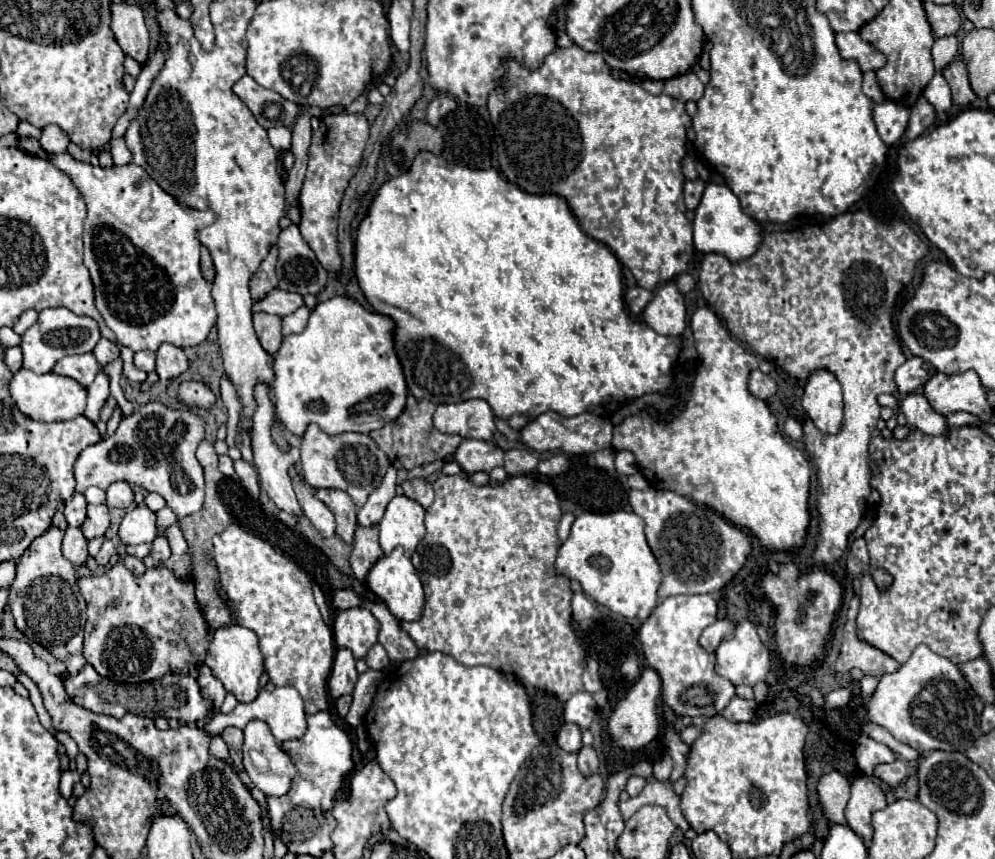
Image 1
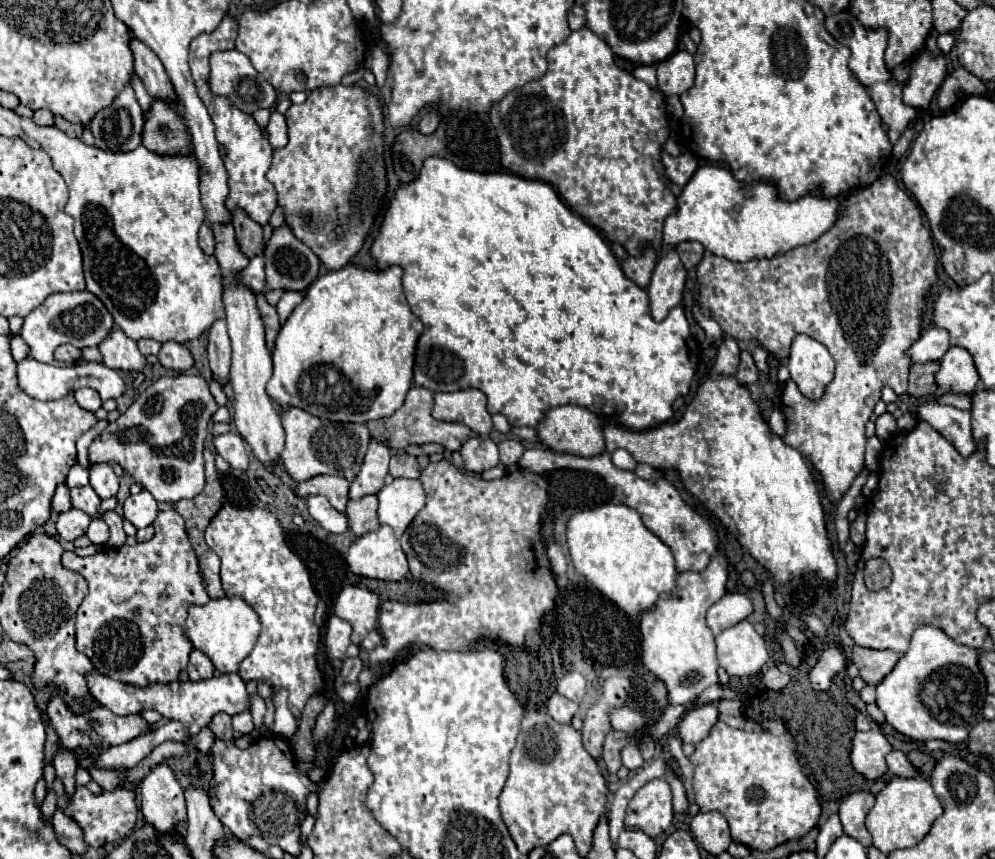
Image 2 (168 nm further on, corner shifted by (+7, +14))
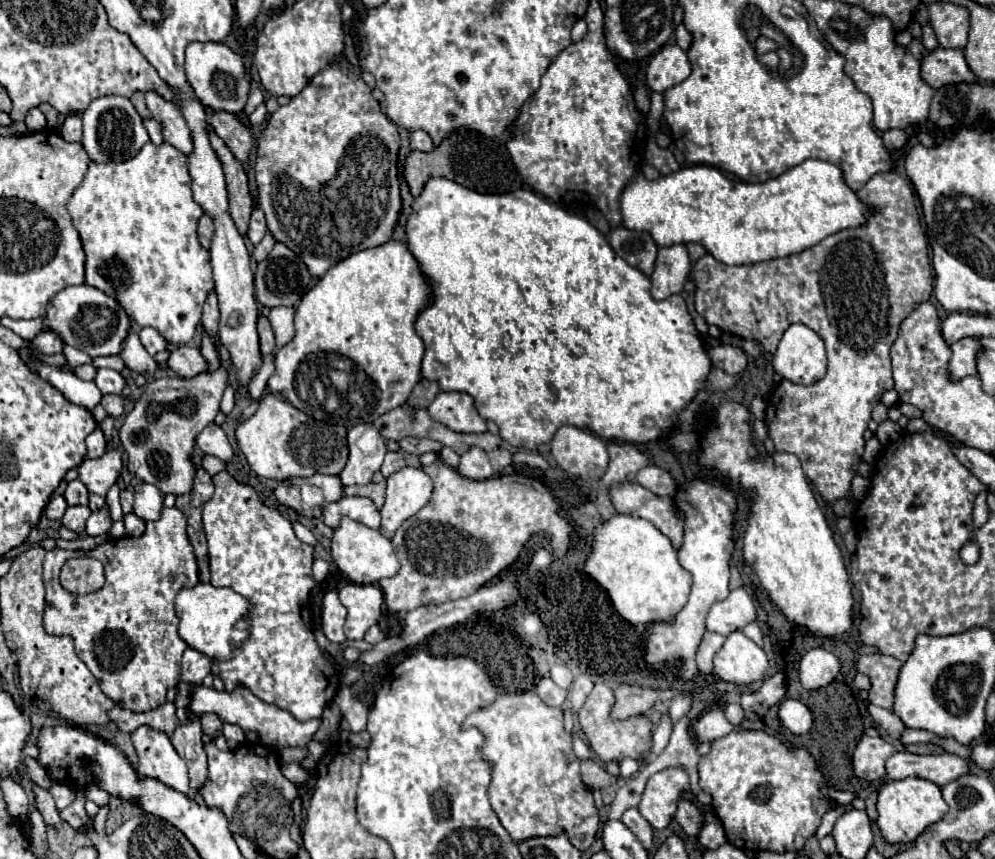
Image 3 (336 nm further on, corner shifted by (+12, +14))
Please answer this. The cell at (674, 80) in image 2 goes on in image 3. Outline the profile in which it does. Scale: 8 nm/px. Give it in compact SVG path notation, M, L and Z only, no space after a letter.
M678 44L664 46L658 54L652 56L646 68L648 86L660 94L684 82L688 74L690 74L690 60L688 54Z

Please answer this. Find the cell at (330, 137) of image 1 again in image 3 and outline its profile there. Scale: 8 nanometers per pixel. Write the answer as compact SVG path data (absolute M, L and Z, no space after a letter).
M346 58L314 76L308 86L290 100L290 104L280 106L270 116L262 140L258 142L254 162L258 198L272 236L296 252L312 276L320 278L344 258L390 240L402 208L396 168L398 148L400 138L396 124L392 124L380 110L372 90L360 74L354 74Z

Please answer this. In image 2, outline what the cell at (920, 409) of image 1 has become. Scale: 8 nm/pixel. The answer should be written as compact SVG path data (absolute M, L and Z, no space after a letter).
M929 400L919 404L919 418L929 422L937 432L941 432L961 456L969 458L977 450L971 434L969 412Z

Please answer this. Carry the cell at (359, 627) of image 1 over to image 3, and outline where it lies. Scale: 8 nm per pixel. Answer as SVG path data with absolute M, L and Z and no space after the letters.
M346 584L344 588L338 590L340 602L346 606L348 616L346 616L346 638L350 640L362 640L364 632L378 624L382 618L382 592L380 588L368 584Z

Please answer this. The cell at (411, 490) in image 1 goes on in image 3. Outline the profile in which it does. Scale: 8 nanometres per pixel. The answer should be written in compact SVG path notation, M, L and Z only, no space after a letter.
M388 452L386 458L384 458L384 464L382 464L380 472L384 474L384 478L388 478L388 476L392 476L394 472L398 472L402 468L406 468L406 460L398 452Z

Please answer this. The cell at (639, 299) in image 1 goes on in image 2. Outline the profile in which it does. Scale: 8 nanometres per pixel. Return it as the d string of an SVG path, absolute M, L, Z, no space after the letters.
M645 244L643 254L637 256L637 258L633 258L633 256L625 258L621 262L621 268L623 268L625 276L631 278L637 286L647 288L647 284L651 280L651 274L653 274L653 268L655 268L655 262L657 262L655 248L651 244Z

